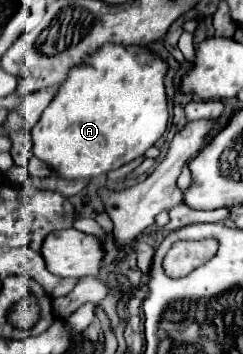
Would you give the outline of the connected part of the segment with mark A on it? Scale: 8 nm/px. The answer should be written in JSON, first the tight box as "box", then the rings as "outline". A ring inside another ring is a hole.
{"box":[32,45,168,179],"outline":[[[106,45],[88,55],[84,63],[68,73],[64,83],[56,89],[54,99],[44,109],[40,121],[32,129],[34,155],[48,163],[58,175],[68,179],[98,177],[136,157],[142,157],[166,131],[168,125],[168,101],[164,79],[168,73],[168,63],[150,53],[146,47],[124,47]]]}

